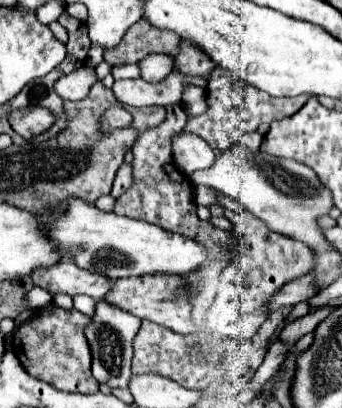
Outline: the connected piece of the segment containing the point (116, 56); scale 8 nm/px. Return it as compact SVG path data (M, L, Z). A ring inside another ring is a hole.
M141 18L137 24L133 24L127 34L121 38L121 42L115 48L107 48L103 52L105 62L111 66L121 64L137 64L141 58L153 52L173 54L179 48L179 36L169 30L153 28L145 18Z

